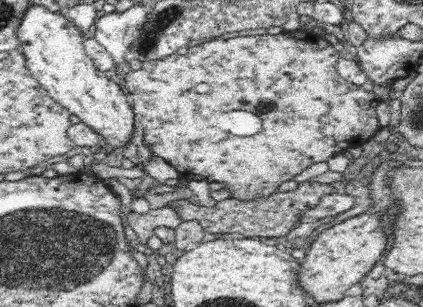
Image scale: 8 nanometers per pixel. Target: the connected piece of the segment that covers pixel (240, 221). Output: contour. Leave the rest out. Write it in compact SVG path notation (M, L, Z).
M301 182L294 191L274 193L266 198L256 198L250 201L240 201L234 198L217 202L214 207L201 207L194 200L177 199L166 207L173 208L181 222L197 221L201 223L204 231L212 234L239 233L244 238L260 238L262 240L272 237L282 237L287 242L287 235L299 221L304 221L302 215L321 203L321 197L334 194L331 184Z

